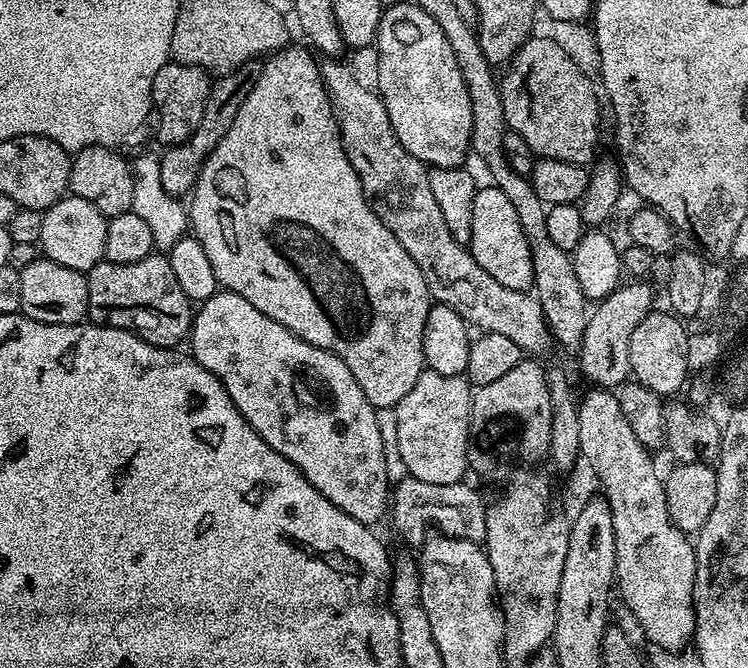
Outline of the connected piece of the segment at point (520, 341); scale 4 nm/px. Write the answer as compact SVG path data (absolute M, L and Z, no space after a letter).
M328 58L320 64L320 73L324 79L324 85L328 91L328 98L332 101L332 113L336 116L336 125L340 127L340 141L344 147L344 156L354 166L354 174L358 174L358 182L362 182L364 197L372 205L374 214L402 242L402 250L418 262L418 270L422 270L422 278L426 278L426 286L430 290L433 301L438 304L450 306L462 317L464 323L481 333L493 332L503 334L514 342L514 346L520 348L521 353L536 354L532 352L544 352L548 343L552 344L554 337L548 329L548 322L542 314L542 306L538 298L531 291L510 290L510 286L502 286L502 282L494 282L482 266L473 258L471 251L465 245L460 244L446 222L442 219L442 209L430 190L429 165L424 164L394 134L394 126L390 126L390 114L386 114L384 101L371 87L367 88L350 69L339 64L341 61L336 58Z

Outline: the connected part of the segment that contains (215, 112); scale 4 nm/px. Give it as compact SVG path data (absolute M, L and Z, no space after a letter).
M249 62L242 65L237 72L229 72L226 76L212 80L212 89L206 98L202 119L190 134L190 138L183 140L181 144L165 147L163 149L164 156L159 157L162 190L166 190L169 196L184 198L191 193L200 173L200 167L204 165L206 158L214 150L214 146L218 146L218 142L222 142L222 138L226 138L226 130L230 130L230 125L238 115L238 110L242 110L242 102L246 102L257 75L257 65Z

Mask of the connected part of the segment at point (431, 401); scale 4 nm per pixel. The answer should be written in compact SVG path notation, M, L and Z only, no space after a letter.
M425 370L410 394L396 405L398 451L406 462L408 476L434 486L458 484L469 471L470 410L473 385L464 376L447 376Z

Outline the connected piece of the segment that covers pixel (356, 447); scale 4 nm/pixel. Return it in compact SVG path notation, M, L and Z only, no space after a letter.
M217 290L210 299L203 301L195 309L190 329L191 340L190 355L192 359L197 360L206 370L210 370L210 374L214 374L221 380L226 394L230 394L234 406L242 414L242 418L246 418L249 426L271 448L278 450L278 454L282 454L282 458L290 461L308 479L310 486L314 486L314 490L321 492L330 502L334 502L334 506L338 506L338 510L350 514L350 518L354 518L358 522L376 526L376 523L383 516L385 519L390 508L390 481L386 470L386 454L382 454L382 434L378 430L377 409L372 407L372 403L366 398L362 386L358 386L354 374L350 374L350 366L346 366L346 362L342 362L342 358L338 358L333 352L322 350L318 346L310 346L310 342L306 342L290 330L286 330L286 326L274 322L274 318L266 318L266 314L262 314L262 310L254 310L254 306L250 306L250 302L246 302L246 298L223 290Z

